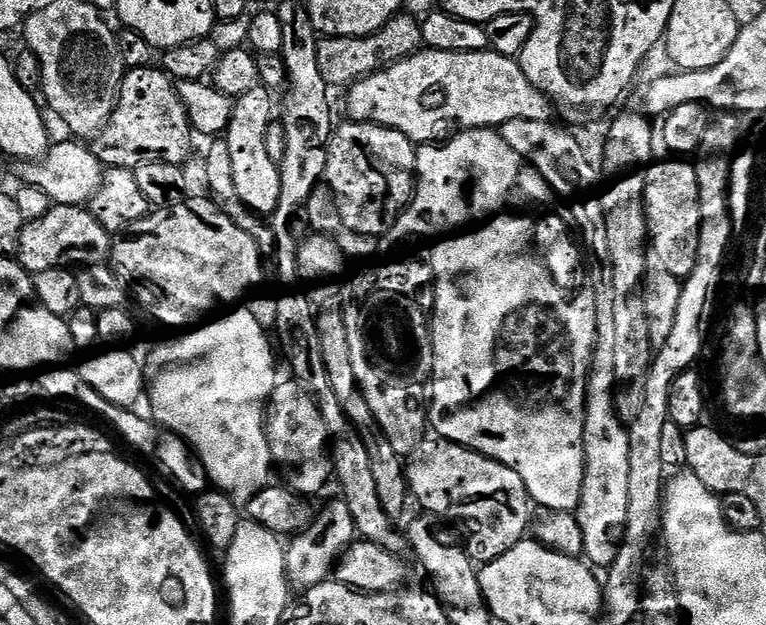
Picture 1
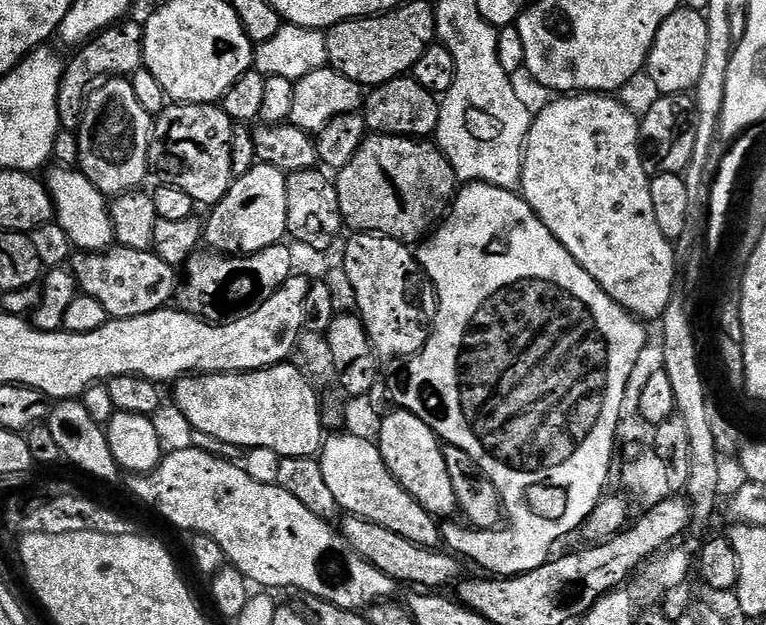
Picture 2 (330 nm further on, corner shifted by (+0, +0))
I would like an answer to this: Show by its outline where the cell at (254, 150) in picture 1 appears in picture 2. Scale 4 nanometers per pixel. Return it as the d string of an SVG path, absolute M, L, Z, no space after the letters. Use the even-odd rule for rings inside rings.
M259 162L253 163L253 168L248 168L244 173L237 175L232 181L230 190L223 196L223 198L216 204L211 205L210 211L212 212L209 216L206 216L206 223L204 225L204 238L203 243L207 245L211 251L218 252L221 254L227 254L229 256L249 256L255 252L261 252L266 250L270 246L281 243L288 236L288 223L286 222L286 182L288 181L287 175L280 172L274 166L269 164L261 164Z

